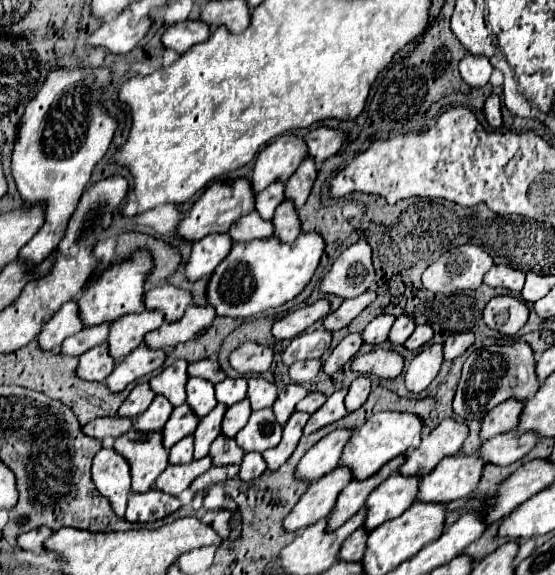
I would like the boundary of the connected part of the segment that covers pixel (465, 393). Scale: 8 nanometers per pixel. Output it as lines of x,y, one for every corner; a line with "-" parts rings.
512,342
504,346
488,346
472,352
462,368
462,378
454,396
454,412
466,420
484,418
494,406
508,398
530,400
538,392
536,360
528,342

